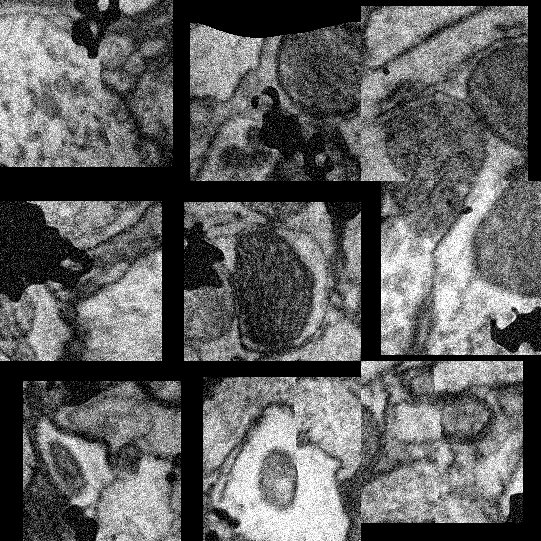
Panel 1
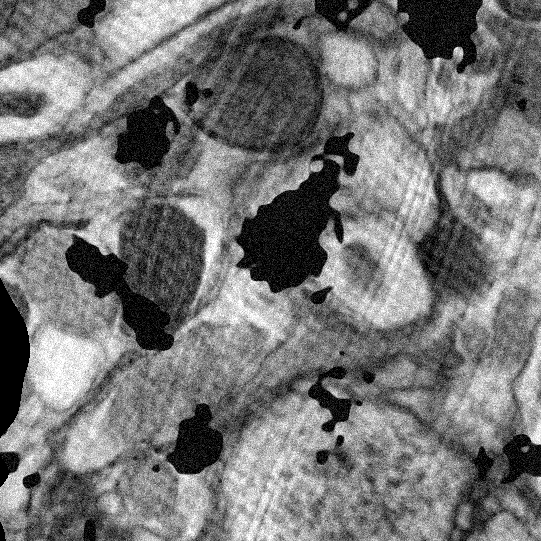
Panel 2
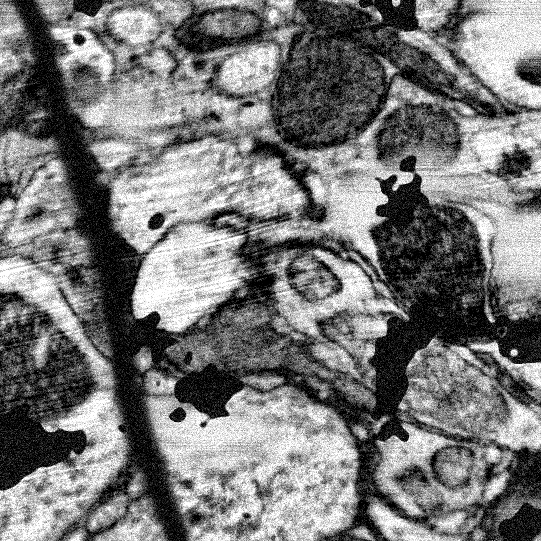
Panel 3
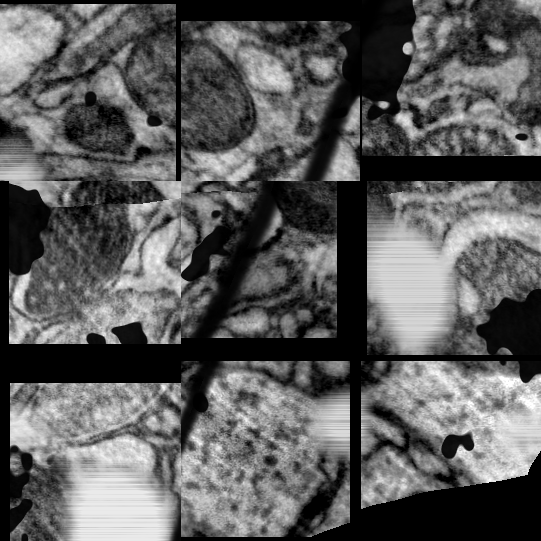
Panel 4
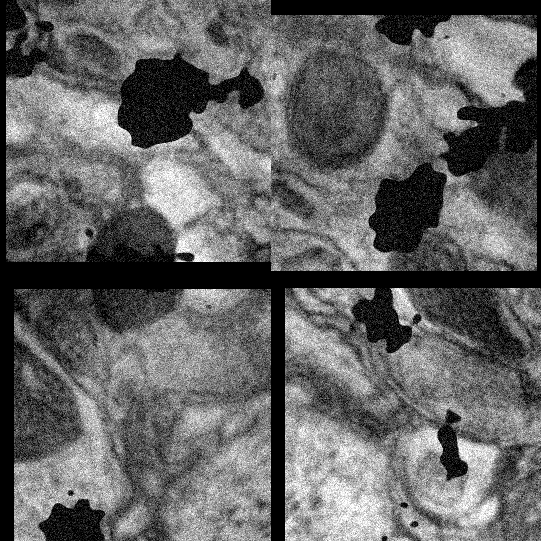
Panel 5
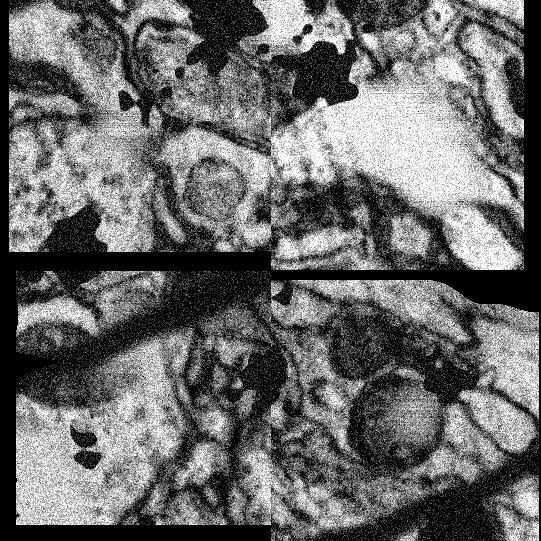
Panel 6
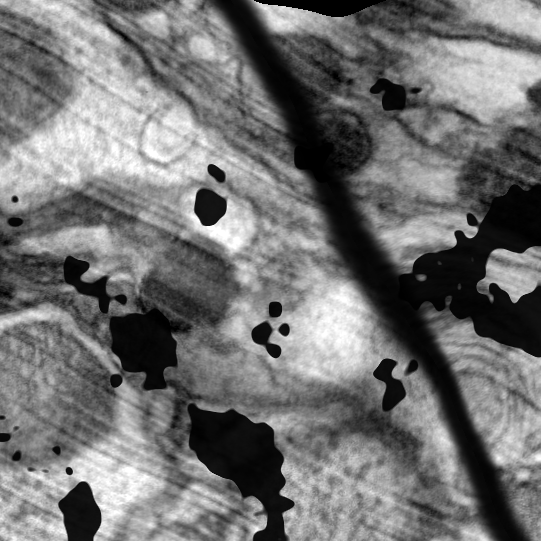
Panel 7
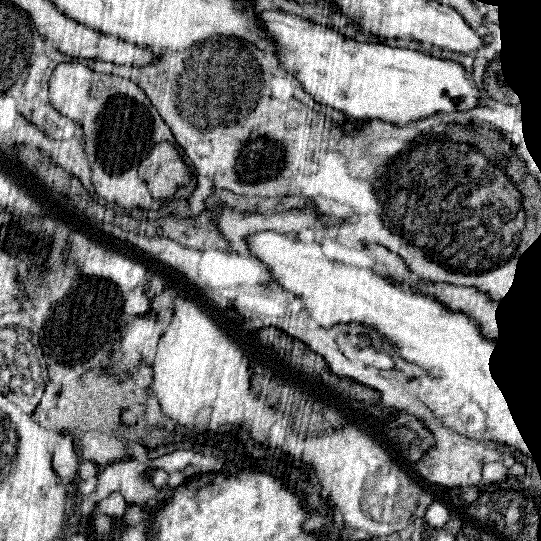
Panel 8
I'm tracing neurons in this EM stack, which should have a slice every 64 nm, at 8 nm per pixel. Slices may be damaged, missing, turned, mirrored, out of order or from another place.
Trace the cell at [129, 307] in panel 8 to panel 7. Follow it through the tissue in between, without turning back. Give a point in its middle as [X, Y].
[247, 275]

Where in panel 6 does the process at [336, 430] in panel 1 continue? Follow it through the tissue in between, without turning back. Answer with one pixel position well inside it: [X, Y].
[468, 234]

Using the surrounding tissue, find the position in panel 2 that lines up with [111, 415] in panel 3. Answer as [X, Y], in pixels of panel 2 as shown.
[527, 429]

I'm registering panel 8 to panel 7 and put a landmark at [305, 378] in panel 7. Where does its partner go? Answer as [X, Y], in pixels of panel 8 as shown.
[188, 407]

